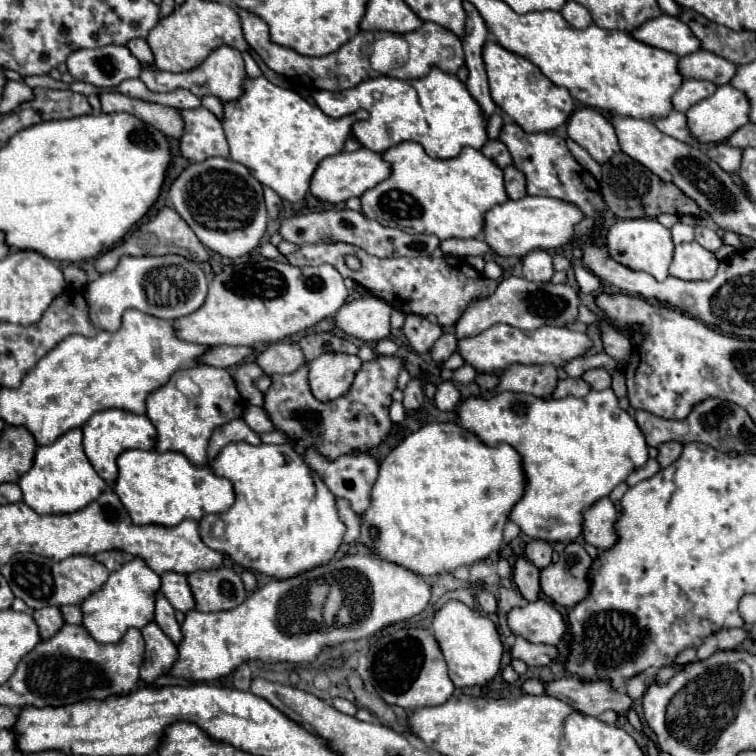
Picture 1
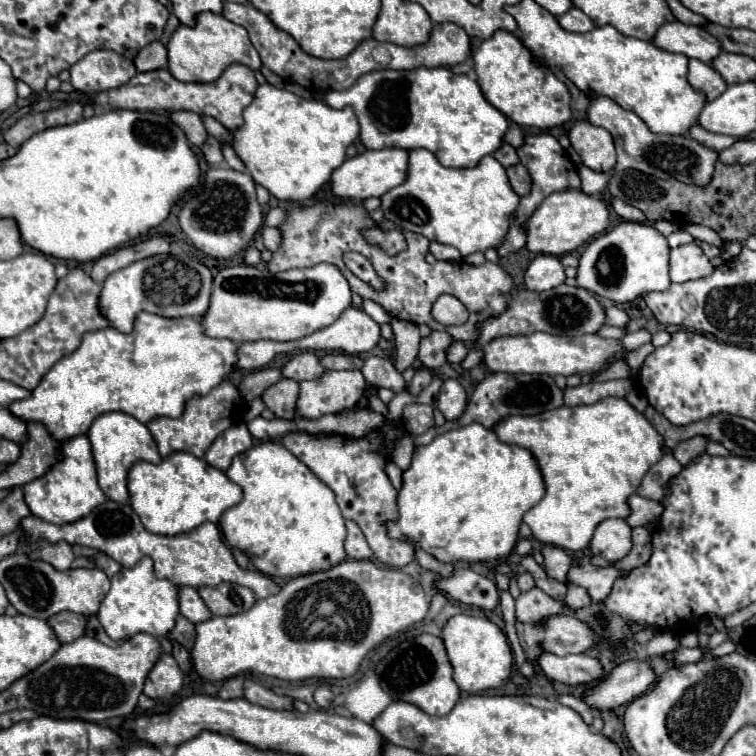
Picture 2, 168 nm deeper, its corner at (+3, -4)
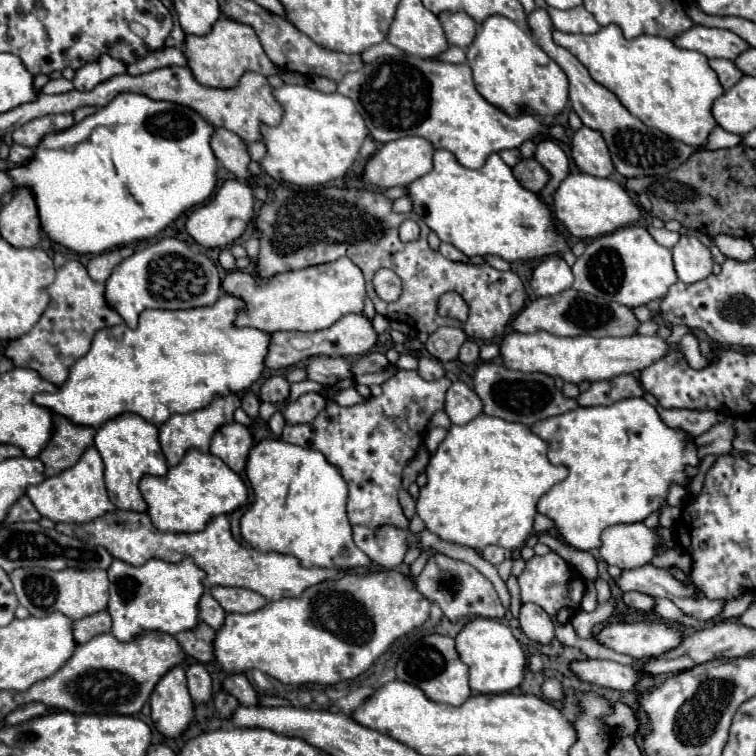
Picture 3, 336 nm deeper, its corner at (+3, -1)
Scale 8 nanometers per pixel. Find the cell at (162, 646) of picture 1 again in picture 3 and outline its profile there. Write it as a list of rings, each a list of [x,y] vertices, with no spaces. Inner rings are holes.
[[[182,666],[170,668],[156,684],[150,696],[152,722],[168,738],[180,736],[192,720],[194,706],[186,688]]]

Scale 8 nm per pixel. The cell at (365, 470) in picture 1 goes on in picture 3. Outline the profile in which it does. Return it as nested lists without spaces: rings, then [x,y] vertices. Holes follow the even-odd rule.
[[[398,370],[384,382],[384,392],[368,402],[342,408],[336,402],[328,406],[308,424],[286,424],[282,440],[318,450],[324,458],[336,466],[348,484],[348,520],[350,524],[362,524],[378,530],[382,526],[396,526],[408,530],[408,520],[398,504],[398,488],[404,464],[414,456],[418,444],[424,440],[428,418],[444,408],[444,394],[452,382],[440,378],[426,382],[418,372]]]

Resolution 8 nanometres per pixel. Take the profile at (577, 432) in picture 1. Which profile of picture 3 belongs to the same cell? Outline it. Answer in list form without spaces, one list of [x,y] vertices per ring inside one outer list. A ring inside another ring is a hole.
[[[624,398],[610,406],[580,406],[566,414],[544,418],[532,424],[530,430],[538,434],[542,440],[560,442],[558,450],[548,450],[548,460],[554,466],[566,464],[570,474],[566,480],[552,486],[552,490],[540,498],[538,512],[554,522],[558,536],[568,546],[578,550],[598,548],[600,534],[606,526],[642,522],[648,514],[662,506],[670,484],[684,486],[688,482],[688,478],[684,476],[684,466],[698,464],[694,442],[686,440],[684,432],[668,428],[660,420],[656,408],[650,406],[644,398]]]

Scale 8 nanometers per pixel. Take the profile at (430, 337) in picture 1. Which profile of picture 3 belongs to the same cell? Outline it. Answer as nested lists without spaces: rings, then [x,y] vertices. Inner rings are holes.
[[[440,328],[428,336],[424,346],[436,360],[448,362],[448,360],[454,360],[458,356],[458,348],[462,346],[464,340],[468,340],[468,336],[462,330]]]

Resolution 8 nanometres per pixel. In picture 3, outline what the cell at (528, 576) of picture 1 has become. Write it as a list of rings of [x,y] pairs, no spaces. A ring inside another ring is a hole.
[[[522,604],[520,608],[520,628],[522,632],[540,644],[548,644],[554,638],[552,618],[536,604]]]

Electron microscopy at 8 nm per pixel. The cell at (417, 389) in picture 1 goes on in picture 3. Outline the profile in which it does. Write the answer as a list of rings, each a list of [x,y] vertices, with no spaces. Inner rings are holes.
[[[420,358],[420,366],[418,366],[418,374],[432,382],[432,380],[438,380],[444,376],[444,368],[442,364],[436,360],[436,358]]]

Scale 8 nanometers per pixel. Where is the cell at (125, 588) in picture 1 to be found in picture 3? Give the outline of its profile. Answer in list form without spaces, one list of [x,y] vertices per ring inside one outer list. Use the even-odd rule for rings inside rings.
[[[190,556],[180,562],[164,562],[160,558],[150,558],[142,566],[132,566],[122,560],[114,560],[108,568],[110,578],[110,600],[108,614],[112,616],[112,634],[118,640],[130,640],[142,630],[160,630],[166,634],[178,634],[190,630],[198,622],[198,600],[204,592],[202,578],[204,572],[194,566]]]

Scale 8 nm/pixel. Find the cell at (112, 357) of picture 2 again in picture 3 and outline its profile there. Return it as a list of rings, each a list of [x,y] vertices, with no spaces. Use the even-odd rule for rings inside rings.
[[[222,294],[216,304],[196,310],[144,310],[140,314],[140,324],[134,330],[126,324],[102,328],[94,334],[90,352],[70,366],[70,376],[62,388],[54,394],[36,394],[34,402],[64,416],[76,426],[98,428],[124,412],[138,414],[150,424],[160,426],[174,412],[190,414],[208,406],[216,394],[242,392],[250,388],[264,370],[270,334],[256,328],[234,328],[238,308],[242,308],[238,298]]]

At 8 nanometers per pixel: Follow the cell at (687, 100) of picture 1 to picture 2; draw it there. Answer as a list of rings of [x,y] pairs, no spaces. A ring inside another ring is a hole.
[[[690,59],[690,73],[688,73],[690,83],[706,93],[706,99],[712,101],[718,95],[722,95],[726,91],[726,81],[722,79],[722,75],[708,63],[702,63],[698,59]]]

